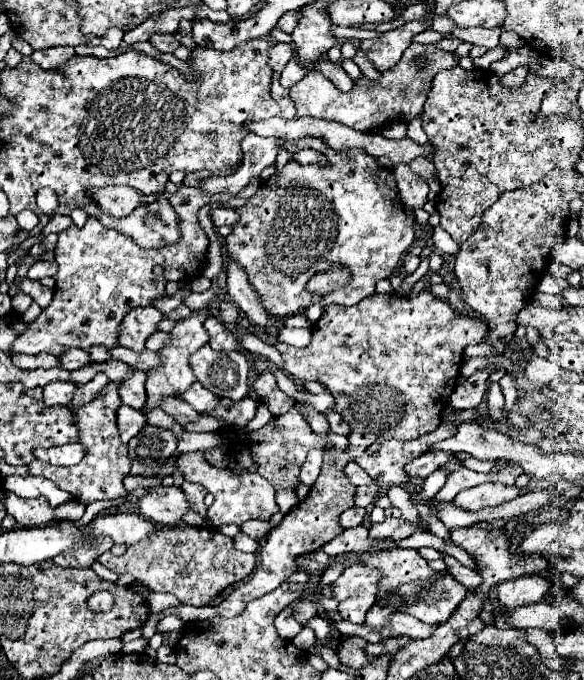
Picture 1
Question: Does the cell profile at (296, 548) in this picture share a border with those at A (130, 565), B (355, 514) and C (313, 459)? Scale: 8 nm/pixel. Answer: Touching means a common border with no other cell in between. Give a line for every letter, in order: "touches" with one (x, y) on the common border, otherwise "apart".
A: touches (249, 574)
B: touches (341, 513)
C: touches (320, 472)

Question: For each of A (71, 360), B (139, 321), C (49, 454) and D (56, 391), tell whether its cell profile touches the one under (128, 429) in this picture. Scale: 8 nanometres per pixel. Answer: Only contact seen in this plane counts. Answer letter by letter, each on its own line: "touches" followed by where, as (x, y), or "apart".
A: apart
B: apart
C: apart
D: apart

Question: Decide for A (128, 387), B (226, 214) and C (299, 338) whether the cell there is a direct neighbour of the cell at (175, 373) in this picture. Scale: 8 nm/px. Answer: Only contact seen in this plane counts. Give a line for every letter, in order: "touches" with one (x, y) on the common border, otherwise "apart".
A: touches (145, 390)
B: apart
C: apart

